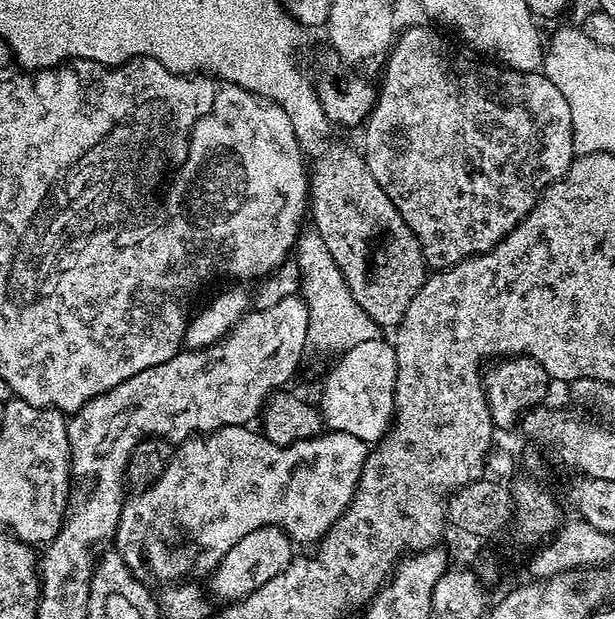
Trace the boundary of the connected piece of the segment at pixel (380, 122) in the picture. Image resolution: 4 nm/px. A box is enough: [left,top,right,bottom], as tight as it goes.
[361,25,577,271]

